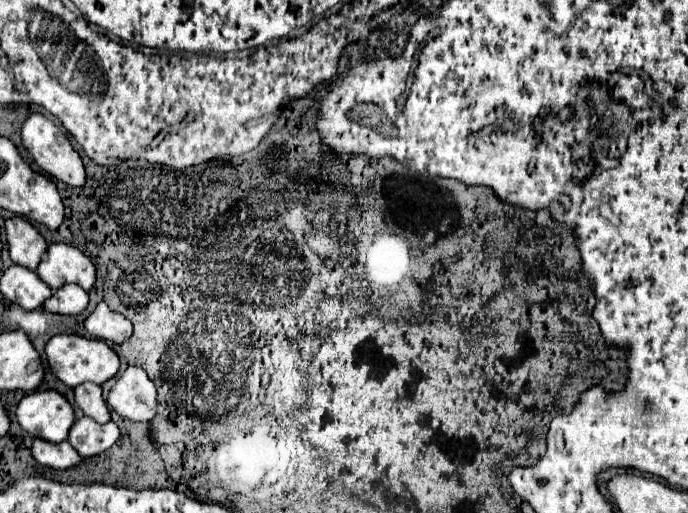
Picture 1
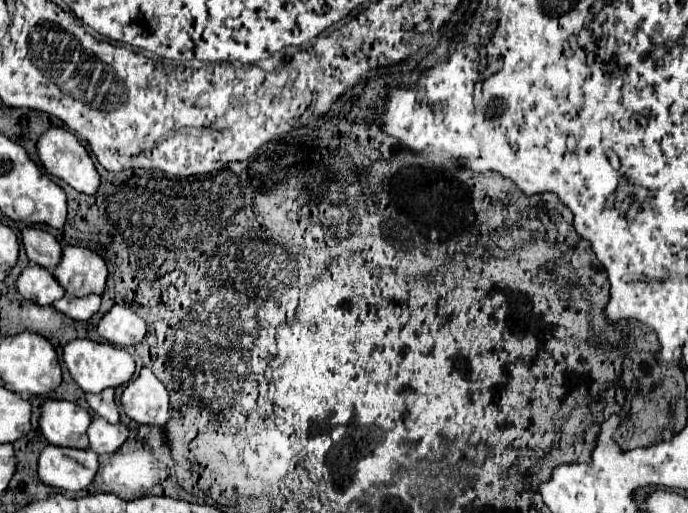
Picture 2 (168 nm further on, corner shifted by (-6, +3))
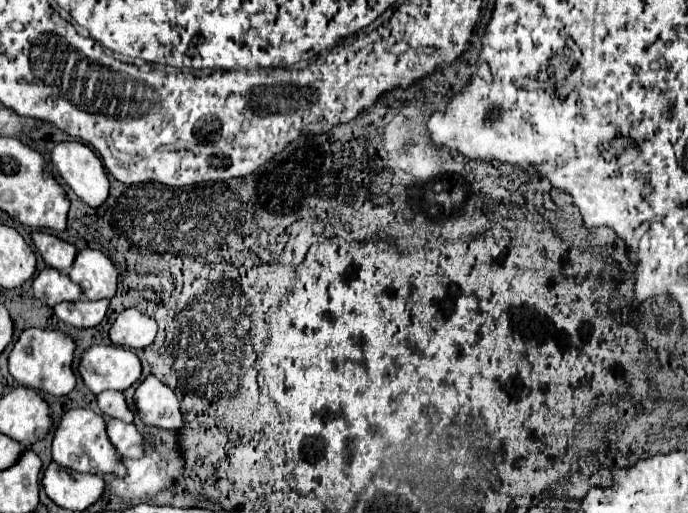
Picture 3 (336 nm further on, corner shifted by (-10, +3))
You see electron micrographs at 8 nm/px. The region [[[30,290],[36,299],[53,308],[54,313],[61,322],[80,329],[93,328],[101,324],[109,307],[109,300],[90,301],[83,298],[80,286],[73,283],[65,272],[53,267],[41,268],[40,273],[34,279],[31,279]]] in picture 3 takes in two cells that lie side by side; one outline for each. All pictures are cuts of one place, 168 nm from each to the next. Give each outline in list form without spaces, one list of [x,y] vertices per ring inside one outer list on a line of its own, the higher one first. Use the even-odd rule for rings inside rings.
[[[47,266],[31,279],[30,290],[36,299],[52,308],[59,303],[83,298],[80,286],[73,283],[65,272]]]
[[[81,298],[74,302],[59,303],[53,307],[53,311],[61,322],[80,329],[88,329],[103,322],[108,307],[109,300],[90,301]]]

